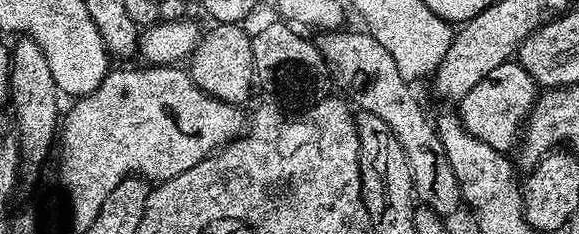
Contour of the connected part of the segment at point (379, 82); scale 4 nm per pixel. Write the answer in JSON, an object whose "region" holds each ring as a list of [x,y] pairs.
{"region":[[[366,30],[347,31],[324,32],[318,37],[319,52],[327,64],[330,79],[335,79],[336,86],[344,92],[340,93],[356,109],[377,114],[377,118],[393,130],[397,142],[401,142],[401,150],[405,150],[418,203],[432,208],[438,216],[451,218],[461,208],[463,195],[453,174],[453,166],[449,166],[449,158],[445,158],[445,146],[441,146],[438,127],[423,113],[423,106],[411,89],[414,87],[401,78],[401,70],[397,70],[397,62],[393,62],[389,50],[385,50],[385,46]]]}

